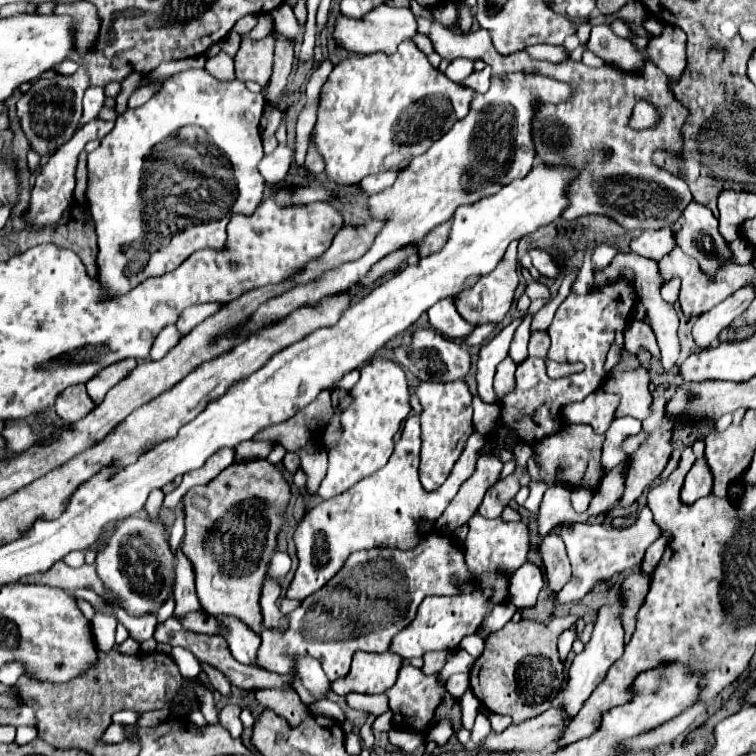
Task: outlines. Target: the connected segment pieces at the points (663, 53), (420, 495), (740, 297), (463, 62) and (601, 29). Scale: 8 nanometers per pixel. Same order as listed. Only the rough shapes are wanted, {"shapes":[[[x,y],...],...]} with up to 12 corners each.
{"shapes":[[[668,24],[648,56],[672,80],[686,68],[686,34]],[[420,418],[384,468],[308,510],[286,596],[318,592],[352,552],[416,548],[472,476],[482,436],[446,482],[418,478]],[[754,284],[738,288],[692,328],[698,348],[718,334],[750,306]],[[465,58],[452,61],[444,71],[460,83],[473,72],[474,62]],[[608,22],[592,28],[580,46],[618,68],[644,60],[630,38],[616,36]]]}

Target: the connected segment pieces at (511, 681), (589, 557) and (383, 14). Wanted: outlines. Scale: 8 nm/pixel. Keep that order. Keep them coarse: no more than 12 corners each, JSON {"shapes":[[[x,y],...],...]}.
{"shapes":[[[576,616],[488,636],[470,688],[514,724],[546,712]],[[648,508],[632,526],[560,522],[572,580],[556,604],[640,568],[662,536]],[[374,8],[362,20],[340,16],[342,48],[392,54],[418,34],[410,8]]]}

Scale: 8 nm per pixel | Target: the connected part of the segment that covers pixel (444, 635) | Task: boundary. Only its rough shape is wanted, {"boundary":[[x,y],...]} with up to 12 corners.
{"boundary":[[468,520],[470,594],[426,598],[394,636],[404,660],[456,650],[510,598],[530,528]]}

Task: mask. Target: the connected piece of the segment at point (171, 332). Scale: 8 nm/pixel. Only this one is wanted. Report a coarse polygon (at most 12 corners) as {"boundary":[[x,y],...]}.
{"boundary":[[166,326],[152,346],[150,358],[162,360],[180,340],[176,326]]}

